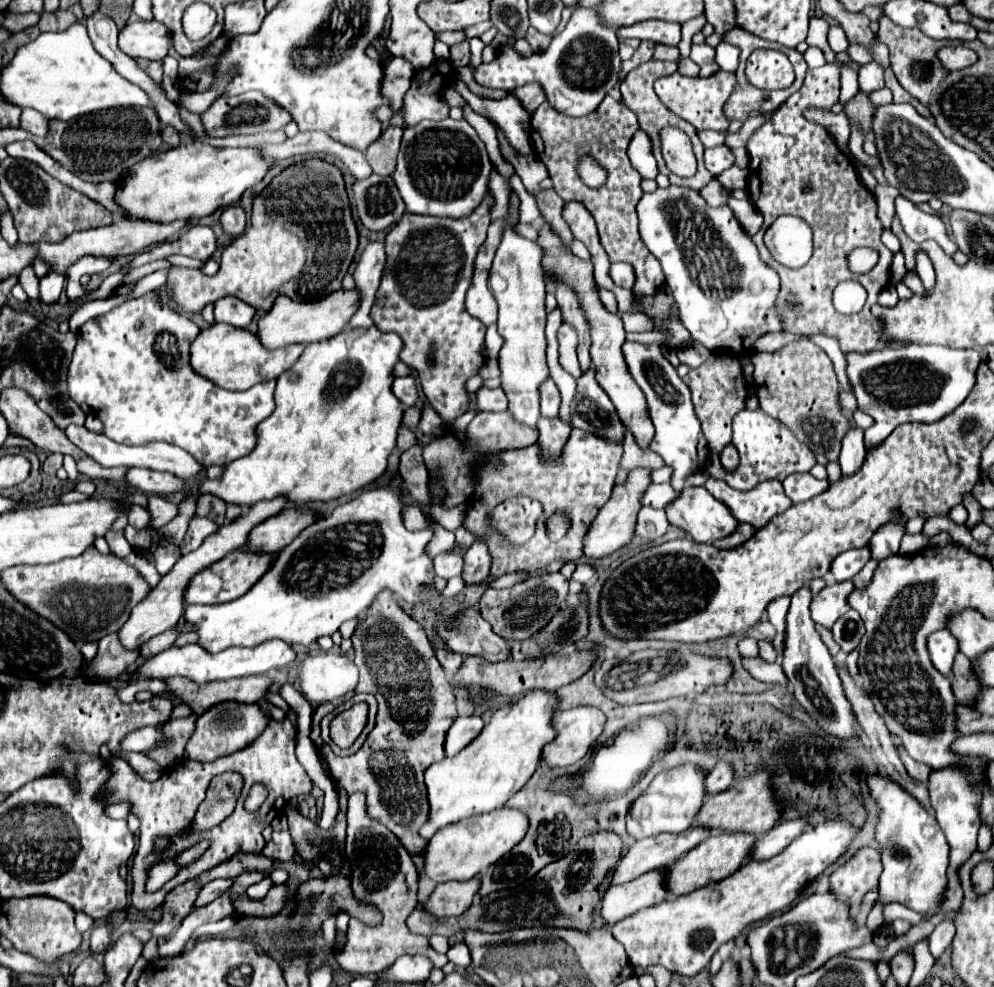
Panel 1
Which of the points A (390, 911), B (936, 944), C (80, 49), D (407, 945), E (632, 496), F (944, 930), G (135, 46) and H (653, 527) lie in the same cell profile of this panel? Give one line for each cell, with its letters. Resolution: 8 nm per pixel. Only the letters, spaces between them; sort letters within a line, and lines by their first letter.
A D
B F
C
E
G
H

